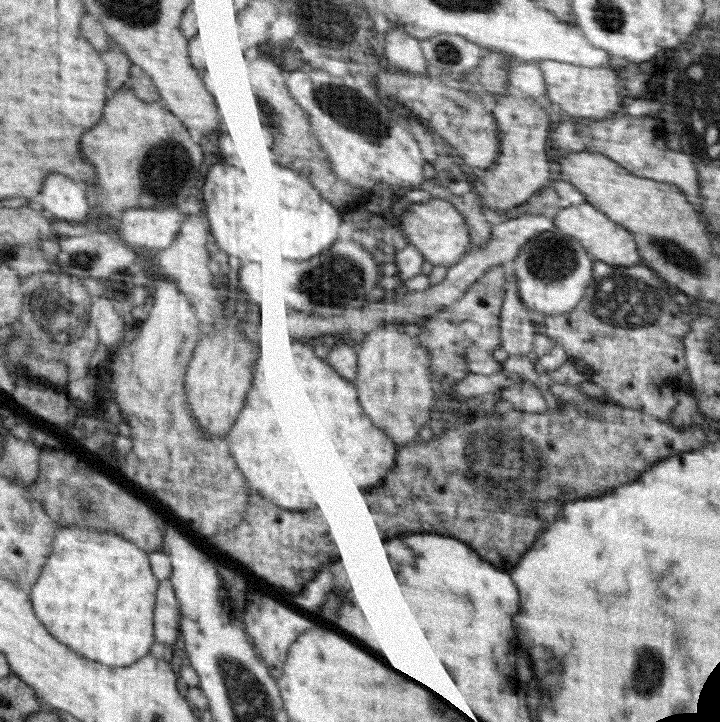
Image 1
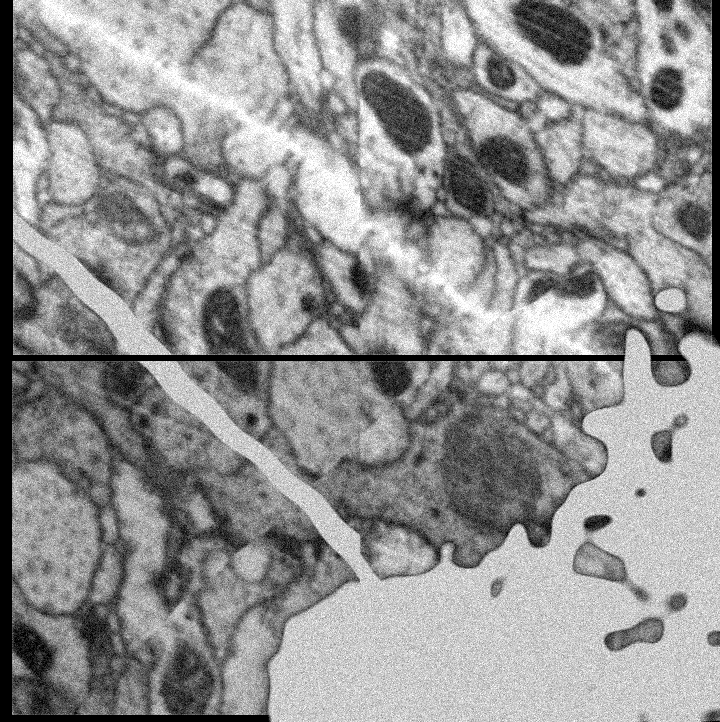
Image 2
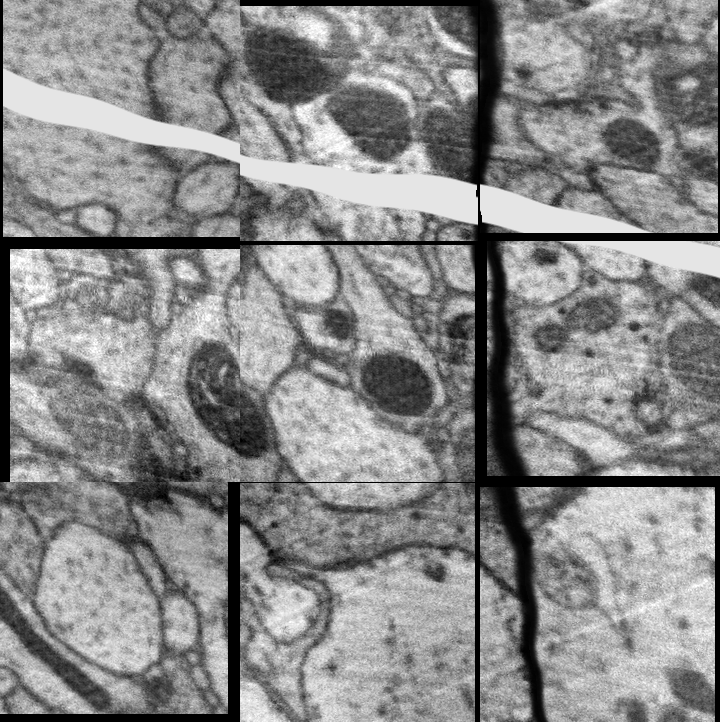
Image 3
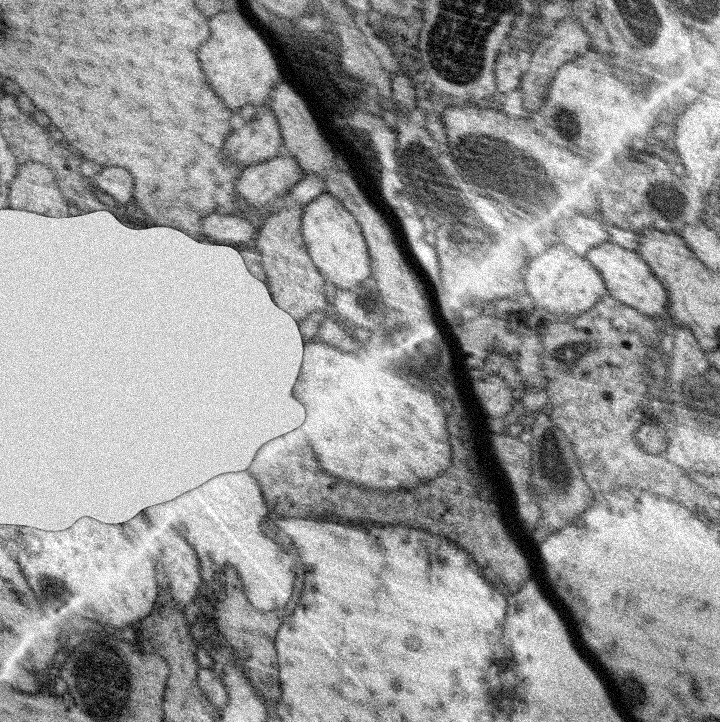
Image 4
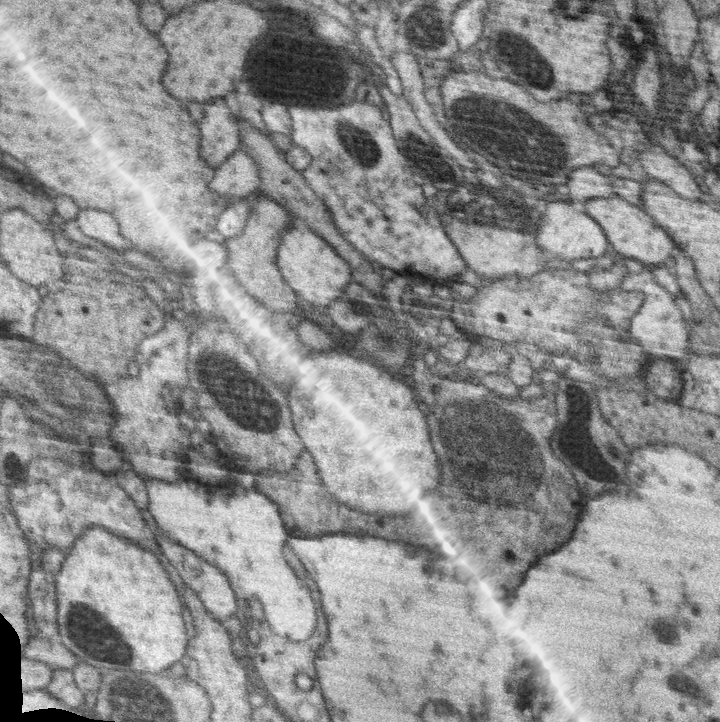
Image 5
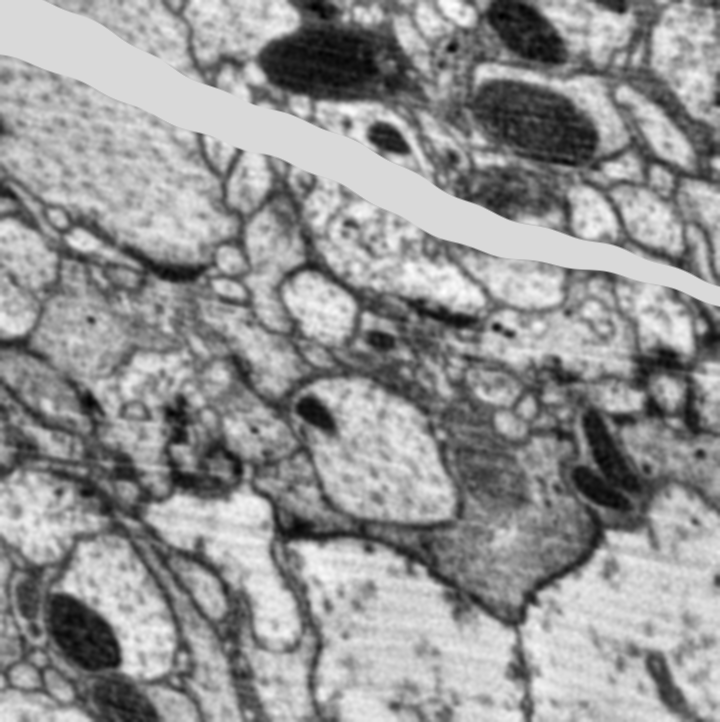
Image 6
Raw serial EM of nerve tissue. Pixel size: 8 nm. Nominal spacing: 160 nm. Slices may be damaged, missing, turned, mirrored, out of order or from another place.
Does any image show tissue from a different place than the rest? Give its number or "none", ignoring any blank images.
none

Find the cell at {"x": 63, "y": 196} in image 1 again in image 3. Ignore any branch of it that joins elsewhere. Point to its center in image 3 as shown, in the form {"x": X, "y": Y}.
{"x": 100, "y": 222}

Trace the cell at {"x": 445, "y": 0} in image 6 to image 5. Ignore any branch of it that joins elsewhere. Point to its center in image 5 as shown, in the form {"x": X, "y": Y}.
{"x": 468, "y": 24}

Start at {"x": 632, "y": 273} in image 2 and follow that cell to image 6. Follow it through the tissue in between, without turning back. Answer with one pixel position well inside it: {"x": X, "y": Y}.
{"x": 649, "y": 220}

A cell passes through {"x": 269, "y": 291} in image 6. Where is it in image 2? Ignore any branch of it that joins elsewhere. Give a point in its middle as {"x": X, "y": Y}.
{"x": 287, "y": 297}

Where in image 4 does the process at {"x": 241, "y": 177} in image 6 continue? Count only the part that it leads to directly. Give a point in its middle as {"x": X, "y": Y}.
{"x": 260, "y": 185}

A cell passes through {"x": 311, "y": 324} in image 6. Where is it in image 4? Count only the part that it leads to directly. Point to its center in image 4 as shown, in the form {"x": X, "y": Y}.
{"x": 335, "y": 241}

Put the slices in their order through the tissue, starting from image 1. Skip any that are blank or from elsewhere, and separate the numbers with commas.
1, 2, 3, 4, 5, 6

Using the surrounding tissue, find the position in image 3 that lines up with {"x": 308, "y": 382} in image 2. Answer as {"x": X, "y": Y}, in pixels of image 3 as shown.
{"x": 302, "y": 426}

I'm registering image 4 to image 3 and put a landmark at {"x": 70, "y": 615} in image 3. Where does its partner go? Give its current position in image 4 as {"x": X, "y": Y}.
{"x": 51, "y": 569}

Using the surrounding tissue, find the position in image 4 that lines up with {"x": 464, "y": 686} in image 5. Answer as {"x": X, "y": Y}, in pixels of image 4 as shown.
{"x": 432, "y": 678}

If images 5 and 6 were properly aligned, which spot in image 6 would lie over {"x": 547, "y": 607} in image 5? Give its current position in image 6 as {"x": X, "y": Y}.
{"x": 549, "y": 627}

